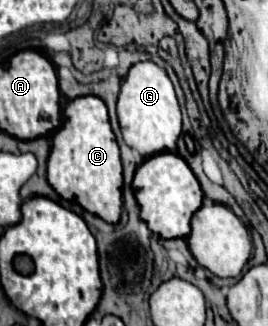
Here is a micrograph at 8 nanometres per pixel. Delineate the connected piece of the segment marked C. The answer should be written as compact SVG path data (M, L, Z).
M82 96L68 102L64 122L52 140L48 158L48 182L66 200L78 202L86 212L118 224L122 214L122 162L116 136L110 126L108 108L96 96Z

